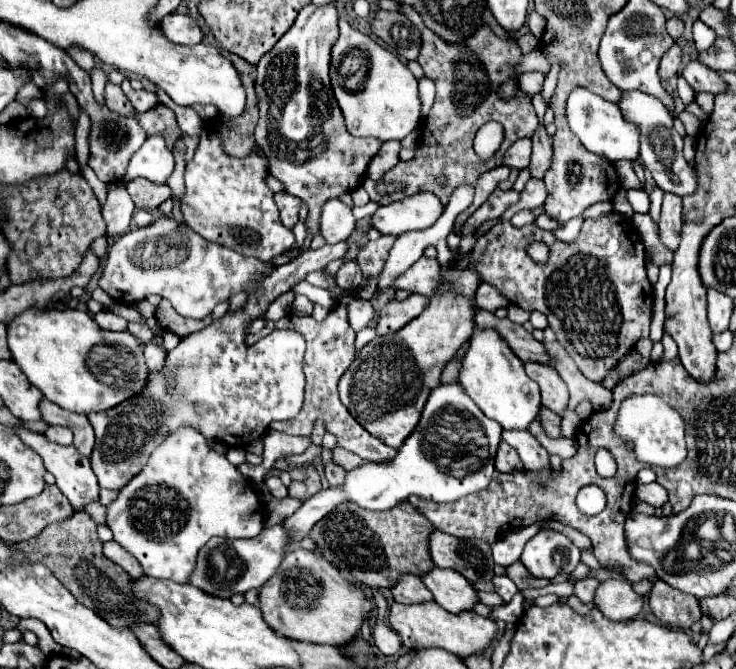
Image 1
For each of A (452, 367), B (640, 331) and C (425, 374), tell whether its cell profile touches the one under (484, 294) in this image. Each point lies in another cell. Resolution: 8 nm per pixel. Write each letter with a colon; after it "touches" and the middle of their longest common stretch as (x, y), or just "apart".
A: apart
B: touches (497, 289)
C: touches (476, 293)

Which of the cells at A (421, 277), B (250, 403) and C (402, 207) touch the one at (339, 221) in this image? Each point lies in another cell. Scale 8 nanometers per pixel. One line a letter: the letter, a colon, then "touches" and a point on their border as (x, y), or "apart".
A: apart
B: touches (336, 243)
C: apart

